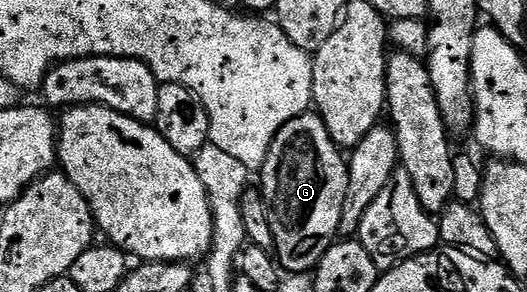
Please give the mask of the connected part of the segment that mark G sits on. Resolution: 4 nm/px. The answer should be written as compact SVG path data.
M308 112L297 116L277 132L261 171L261 191L267 202L268 220L275 240L273 253L284 271L314 271L321 256L325 256L327 249L335 245L340 237L341 212L345 212L345 200L349 192L347 163L344 151L331 139L318 113Z

